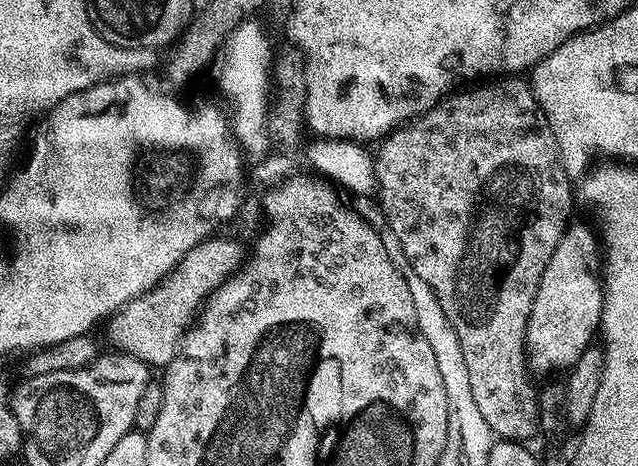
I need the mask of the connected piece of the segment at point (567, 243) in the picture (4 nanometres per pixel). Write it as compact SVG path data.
M568 225L563 239L557 244L557 248L553 248L553 256L549 256L549 264L545 264L545 272L541 274L541 284L533 302L533 312L529 314L527 357L536 371L547 370L550 366L574 366L581 352L585 352L585 348L592 345L594 338L591 337L597 334L603 320L605 286L600 275L598 278L591 271L595 266L595 253L598 252L599 246L595 243L595 234L589 227L575 225Z

